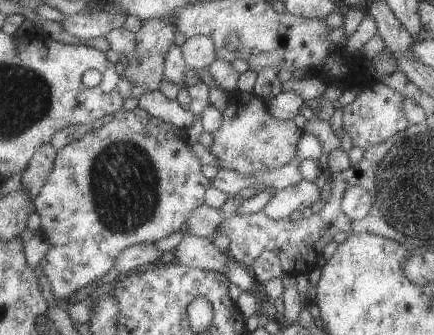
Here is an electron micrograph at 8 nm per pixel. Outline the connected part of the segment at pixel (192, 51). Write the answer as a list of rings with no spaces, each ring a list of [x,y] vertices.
[[[205,35],[188,37],[182,47],[182,56],[187,64],[187,69],[203,71],[217,60],[214,40]]]

